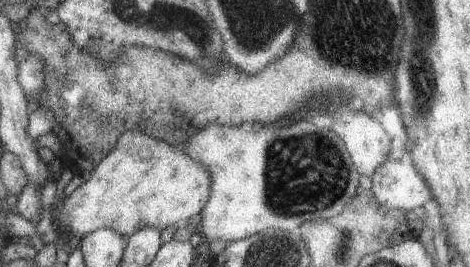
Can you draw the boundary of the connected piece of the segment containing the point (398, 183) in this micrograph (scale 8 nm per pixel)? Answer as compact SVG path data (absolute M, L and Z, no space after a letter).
M384 161L371 175L371 193L379 205L388 208L421 211L425 201L431 199L425 179L411 163Z

